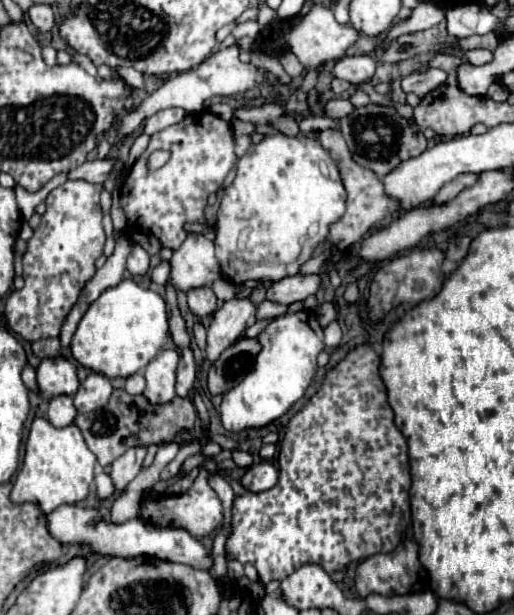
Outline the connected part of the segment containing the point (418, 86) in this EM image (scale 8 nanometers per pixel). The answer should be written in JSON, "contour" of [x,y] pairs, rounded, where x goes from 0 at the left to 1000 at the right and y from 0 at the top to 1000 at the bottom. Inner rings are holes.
{"contour":[[[829,112],[829,115],[805,115],[794,125],[782,128],[786,151],[809,151],[813,158],[825,158],[829,151],[844,148],[868,132],[868,119],[860,112]]]}

